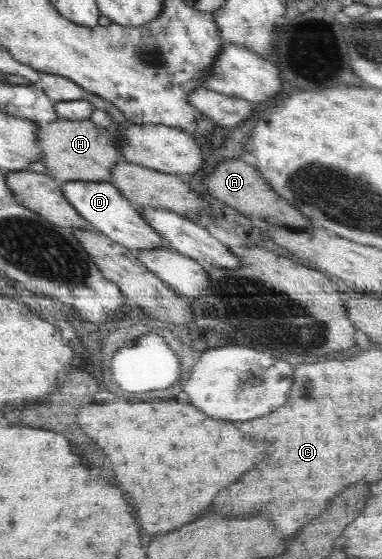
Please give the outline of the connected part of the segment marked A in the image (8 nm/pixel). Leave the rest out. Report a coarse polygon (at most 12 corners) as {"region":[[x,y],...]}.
{"region":[[216,164],[207,192],[267,226],[312,229],[255,166]]}

